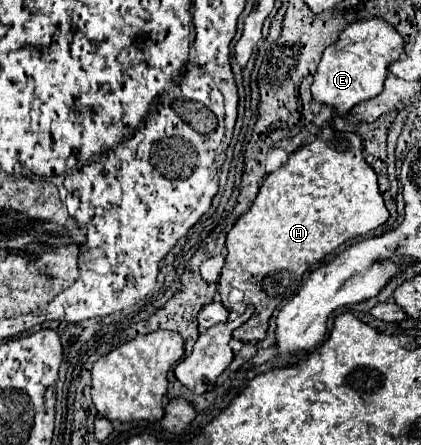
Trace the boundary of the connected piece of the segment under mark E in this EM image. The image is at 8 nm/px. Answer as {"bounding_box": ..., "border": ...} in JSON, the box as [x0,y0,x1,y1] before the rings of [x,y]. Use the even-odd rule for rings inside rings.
{"bounding_box":[311,18,405,116],"border":[[[383,18],[357,20],[349,24],[341,32],[339,40],[325,48],[323,52],[321,64],[315,72],[315,80],[311,84],[313,100],[319,104],[333,106],[339,116],[345,116],[359,102],[379,96],[383,82],[389,74],[389,64],[401,58],[403,46],[405,46],[403,36]]]}

